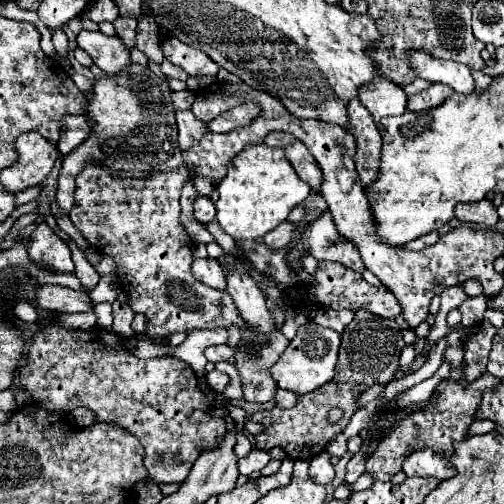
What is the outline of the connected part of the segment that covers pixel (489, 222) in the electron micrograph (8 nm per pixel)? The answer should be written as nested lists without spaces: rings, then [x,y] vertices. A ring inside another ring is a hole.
[[[482,199],[480,203],[472,205],[456,205],[455,216],[464,223],[480,223],[490,228],[498,223],[496,207],[488,199]]]

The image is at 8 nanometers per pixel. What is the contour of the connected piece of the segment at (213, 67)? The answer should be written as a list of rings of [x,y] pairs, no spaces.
[[[176,37],[164,39],[160,47],[162,47],[164,57],[172,65],[182,67],[190,77],[204,77],[204,75],[216,77],[216,73],[220,69],[208,55],[204,55],[202,51],[196,51],[196,49],[188,47],[186,43],[180,43]]]

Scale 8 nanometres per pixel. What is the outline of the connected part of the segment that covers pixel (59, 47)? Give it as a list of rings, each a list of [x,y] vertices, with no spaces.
[[[52,31],[52,43],[54,43],[56,51],[60,53],[60,57],[64,57],[66,49],[68,49],[68,39],[66,39],[64,31]]]

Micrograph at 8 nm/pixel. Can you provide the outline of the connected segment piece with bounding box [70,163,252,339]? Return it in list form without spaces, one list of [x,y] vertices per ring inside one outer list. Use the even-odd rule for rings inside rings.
[[[88,163],[76,177],[76,201],[70,211],[70,219],[82,237],[90,243],[90,247],[114,259],[118,267],[118,285],[130,297],[128,305],[134,313],[142,313],[148,319],[148,337],[166,339],[176,331],[190,333],[196,329],[216,329],[228,325],[238,325],[242,337],[248,337],[252,333],[246,331],[246,325],[240,319],[232,297],[224,291],[200,285],[192,275],[193,242],[180,225],[180,191],[186,181],[190,181],[190,171],[186,165],[180,165],[172,171],[150,171],[146,179],[116,179],[102,165]]]

